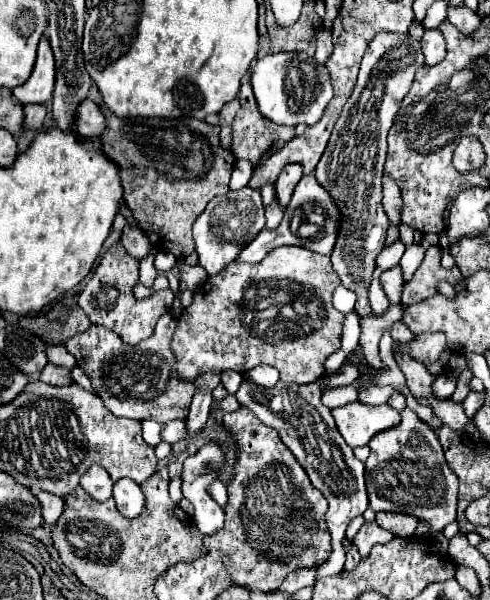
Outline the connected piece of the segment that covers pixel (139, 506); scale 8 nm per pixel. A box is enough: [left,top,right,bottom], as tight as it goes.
[113,478,145,518]

